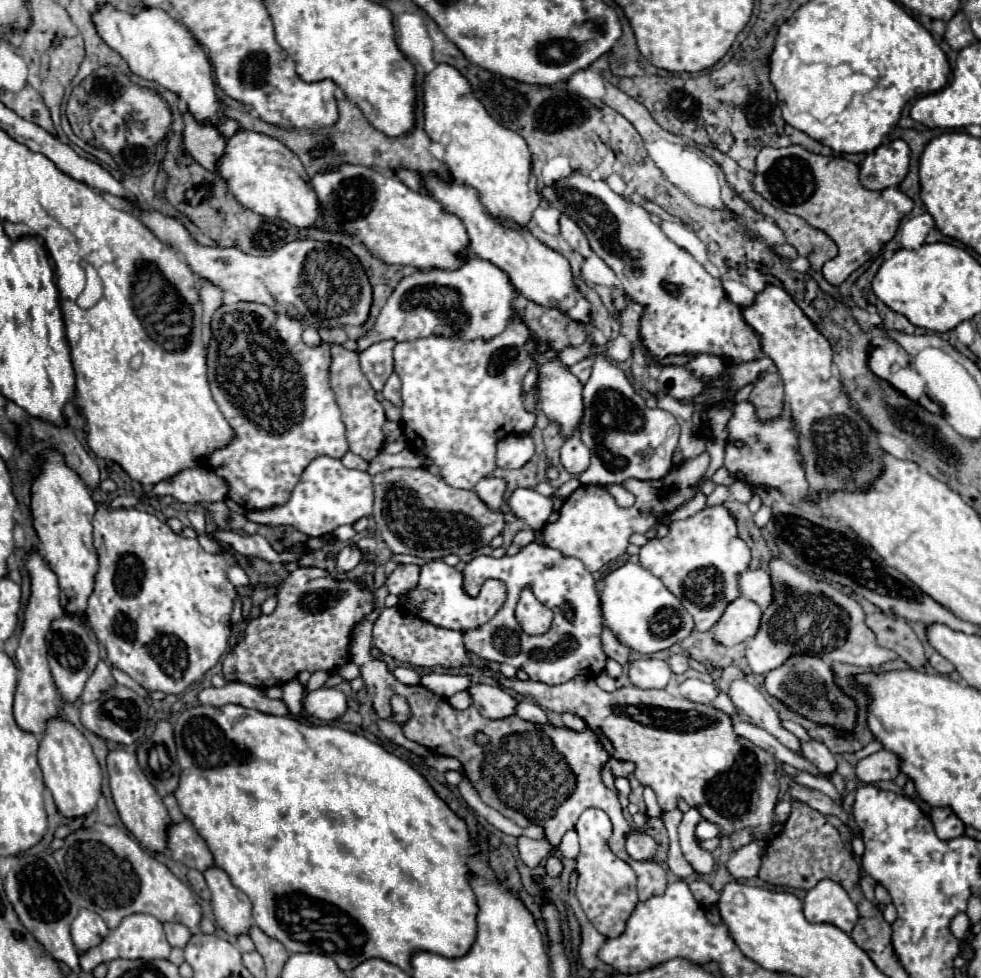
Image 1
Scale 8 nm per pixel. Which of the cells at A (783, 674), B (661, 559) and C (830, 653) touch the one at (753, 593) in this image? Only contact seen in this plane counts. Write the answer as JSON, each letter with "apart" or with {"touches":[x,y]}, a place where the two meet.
{"A":"apart","B":{"touches":[738,581]},"C":{"touches":[773,589]}}

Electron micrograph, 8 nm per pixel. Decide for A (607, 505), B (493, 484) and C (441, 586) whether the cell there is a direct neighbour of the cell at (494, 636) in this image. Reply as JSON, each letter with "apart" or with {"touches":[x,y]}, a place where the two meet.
{"A":{"touches":[570,556]},"B":"apart","C":{"touches":[477,596]}}

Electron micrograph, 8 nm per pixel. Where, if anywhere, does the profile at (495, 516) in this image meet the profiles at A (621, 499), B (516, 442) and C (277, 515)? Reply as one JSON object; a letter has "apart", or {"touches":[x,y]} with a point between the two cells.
{"A":"apart","B":"apart","C":{"touches":[373,496]}}

